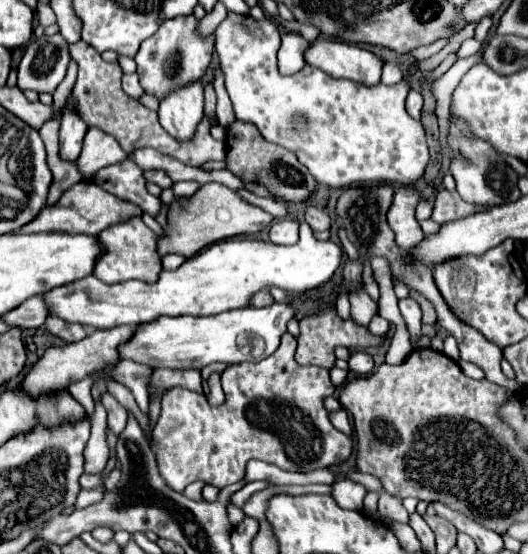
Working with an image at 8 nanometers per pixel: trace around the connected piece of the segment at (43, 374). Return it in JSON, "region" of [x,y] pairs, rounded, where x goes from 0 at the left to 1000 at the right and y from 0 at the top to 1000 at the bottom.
{"region":[[[223,588],[223,592],[208,592],[208,596],[182,596],[152,617],[91,628],[83,635],[83,643],[45,679],[45,686],[38,690],[34,700],[49,715],[80,715],[80,711],[125,704],[125,697],[133,697],[136,690],[148,690],[148,686],[163,682],[167,675],[178,675],[182,668],[197,668],[197,661],[208,653],[223,653],[220,628],[223,628],[223,621],[239,617],[239,610],[246,610],[254,603],[254,592],[258,588]]]}

